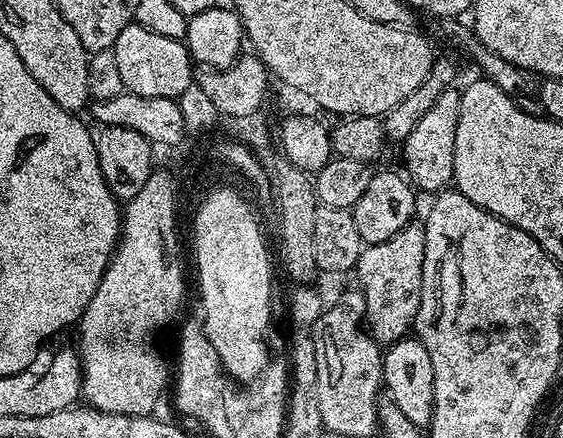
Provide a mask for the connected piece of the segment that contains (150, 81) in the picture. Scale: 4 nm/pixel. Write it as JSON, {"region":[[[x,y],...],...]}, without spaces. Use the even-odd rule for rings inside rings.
{"region":[[[134,23],[123,27],[123,32],[119,34],[119,39],[115,39],[112,50],[126,90],[135,95],[178,99],[189,85],[194,84],[195,62],[190,57],[184,40],[176,41],[165,33],[156,33],[145,25]]]}

